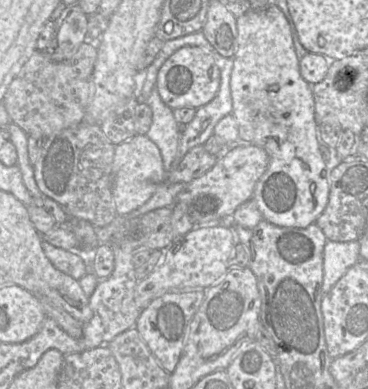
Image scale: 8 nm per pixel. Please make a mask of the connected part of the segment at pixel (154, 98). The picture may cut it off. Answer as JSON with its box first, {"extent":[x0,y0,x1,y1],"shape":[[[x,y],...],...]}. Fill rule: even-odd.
{"extent":[145,87,182,172],"shape":[[[156,87],[145,104],[152,111],[152,123],[146,136],[159,148],[163,166],[169,172],[176,156],[182,126],[175,120],[173,109],[162,101]]]}

